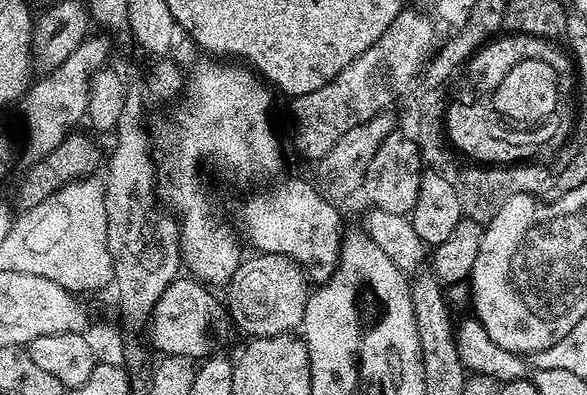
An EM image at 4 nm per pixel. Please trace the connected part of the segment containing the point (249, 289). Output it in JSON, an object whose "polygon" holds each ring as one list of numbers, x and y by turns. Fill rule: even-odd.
{"polygon":[[256,253,251,256,241,260,238,271,234,271,226,286,226,308,235,328,237,325,248,339,299,330,304,323,310,292,308,274,286,255]]}

